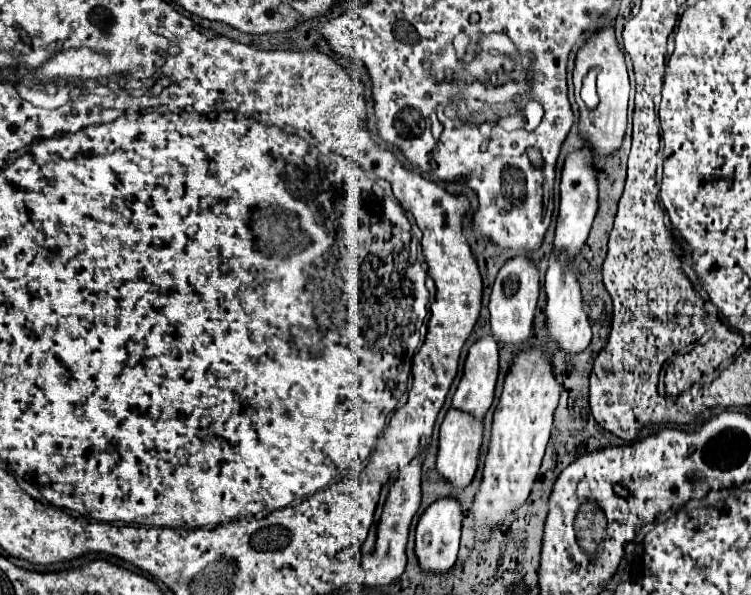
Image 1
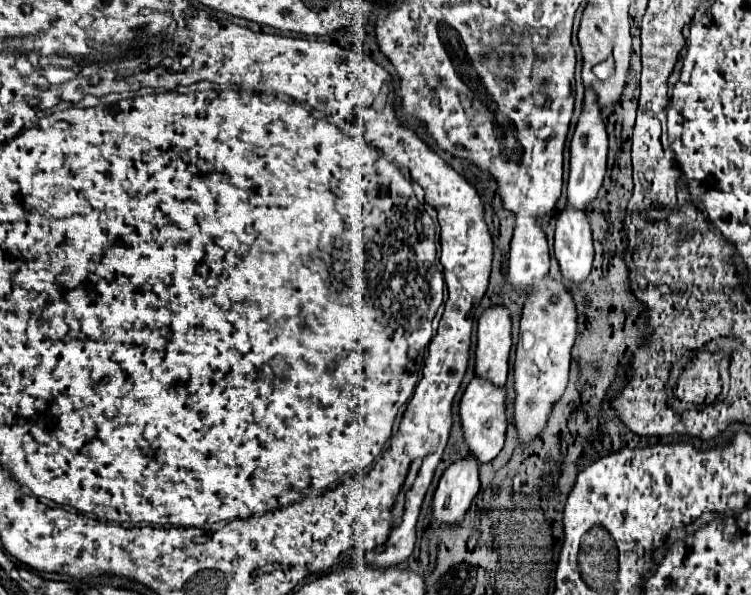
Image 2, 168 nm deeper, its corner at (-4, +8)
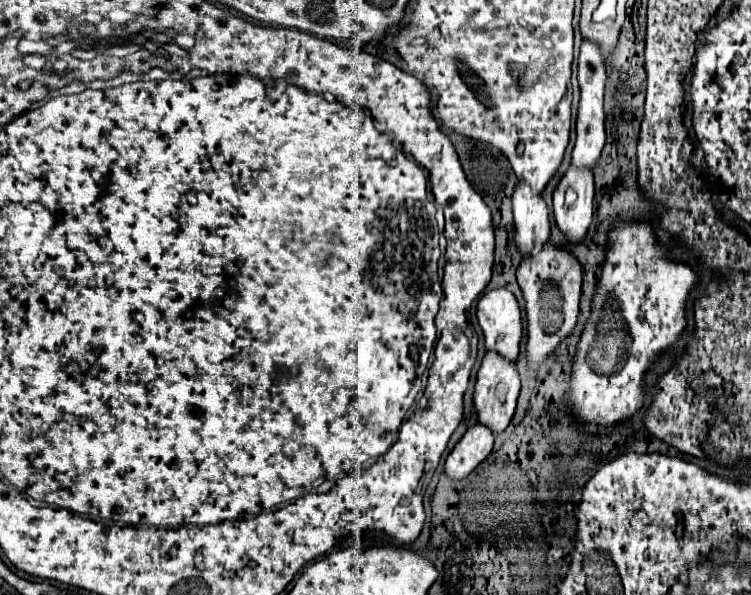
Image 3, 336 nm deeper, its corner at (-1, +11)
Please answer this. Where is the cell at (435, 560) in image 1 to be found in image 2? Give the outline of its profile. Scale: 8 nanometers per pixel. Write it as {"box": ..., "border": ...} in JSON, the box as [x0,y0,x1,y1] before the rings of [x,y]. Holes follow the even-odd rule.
{"box":[431,455,479,527],"border":[[[471,455],[447,467],[433,497],[431,513],[437,521],[453,527],[465,517],[475,493],[479,493],[479,461]]]}

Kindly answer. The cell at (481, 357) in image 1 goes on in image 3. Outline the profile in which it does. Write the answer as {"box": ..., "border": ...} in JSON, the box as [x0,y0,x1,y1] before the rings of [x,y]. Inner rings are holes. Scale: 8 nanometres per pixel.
{"box":[478,288,522,362],"border":[[[506,288],[490,290],[478,300],[478,324],[484,332],[484,348],[498,350],[508,362],[514,362],[522,338],[520,308]]]}

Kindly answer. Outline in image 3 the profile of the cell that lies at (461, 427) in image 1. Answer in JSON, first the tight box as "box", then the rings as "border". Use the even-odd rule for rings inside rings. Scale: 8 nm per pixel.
{"box":[474,352,520,436],"border":[[[486,352],[476,376],[476,386],[474,386],[474,410],[478,416],[478,424],[490,428],[494,436],[504,432],[514,416],[518,392],[520,392],[520,378],[516,372],[516,364],[504,360],[496,352]]]}

